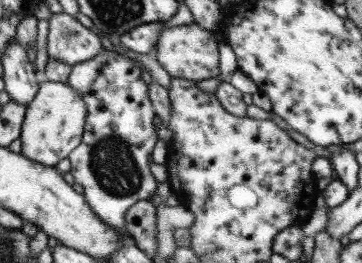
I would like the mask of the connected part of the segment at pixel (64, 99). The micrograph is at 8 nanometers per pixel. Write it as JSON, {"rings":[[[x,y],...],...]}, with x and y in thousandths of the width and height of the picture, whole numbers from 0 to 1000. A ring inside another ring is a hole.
{"rings":[[[122,308],[108,316],[99,369],[77,392],[58,479],[52,529],[61,540],[61,593],[122,631],[157,631],[166,608],[188,601],[221,548],[238,456],[238,403],[210,342],[185,312]]]}

